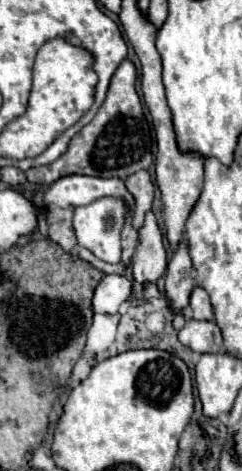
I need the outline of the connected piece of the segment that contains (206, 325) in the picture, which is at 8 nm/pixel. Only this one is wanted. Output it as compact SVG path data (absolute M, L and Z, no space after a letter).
M187 320L179 332L179 340L199 354L223 352L223 336L213 320Z

